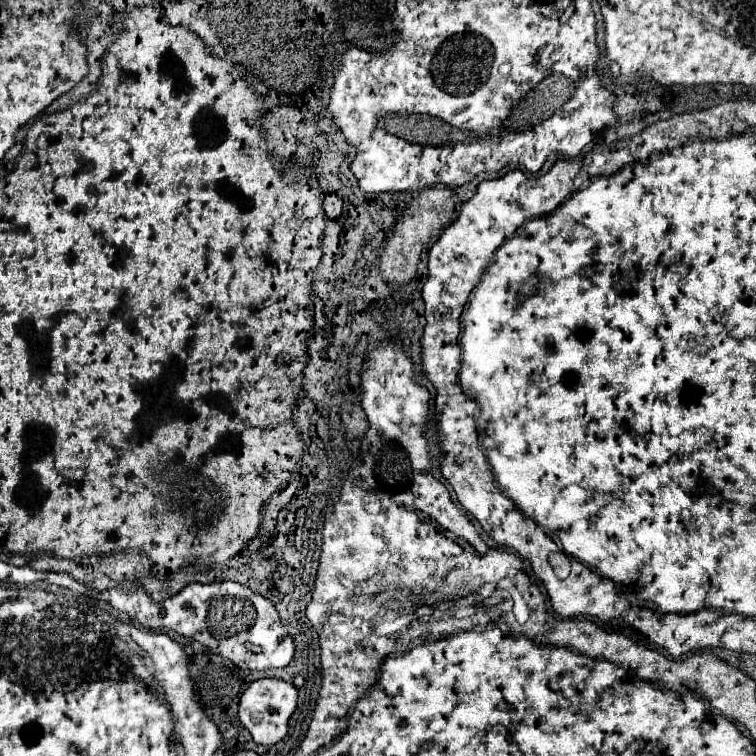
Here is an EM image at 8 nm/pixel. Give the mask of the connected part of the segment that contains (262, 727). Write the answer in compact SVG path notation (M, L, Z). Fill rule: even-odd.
M262 678L252 682L242 694L238 706L238 718L248 728L256 744L272 746L288 734L288 720L296 710L296 700L298 700L298 690L294 688L294 684L278 678Z

